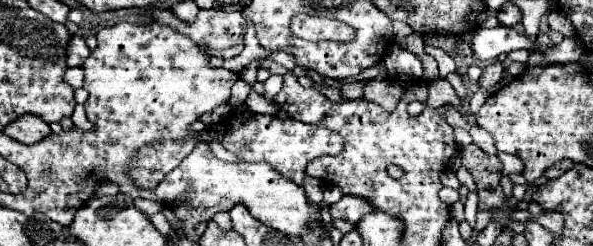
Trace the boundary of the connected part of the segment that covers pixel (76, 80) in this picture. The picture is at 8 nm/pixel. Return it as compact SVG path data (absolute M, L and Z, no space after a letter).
M76 66L76 68L68 68L68 72L64 74L64 80L72 86L72 88L80 88L84 82L84 68Z

